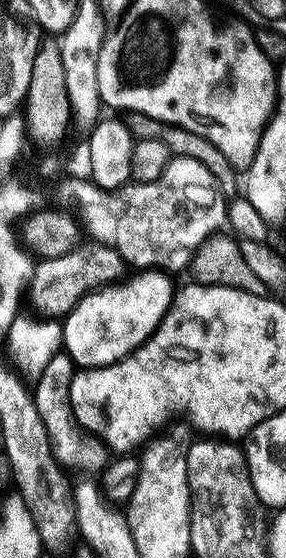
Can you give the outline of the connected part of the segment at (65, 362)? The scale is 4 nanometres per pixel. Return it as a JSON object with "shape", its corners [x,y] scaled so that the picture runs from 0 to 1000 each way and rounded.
{"shape":[[[206,631],[164,651],[164,659],[150,659],[150,674],[126,677],[108,699],[115,720],[129,726],[129,737],[150,753],[150,767],[164,771],[171,799],[185,805],[185,814],[217,837],[241,846],[252,842],[353,846],[374,833],[371,801],[350,785],[280,763],[248,731],[241,704],[259,668],[255,643],[238,634]]]}

